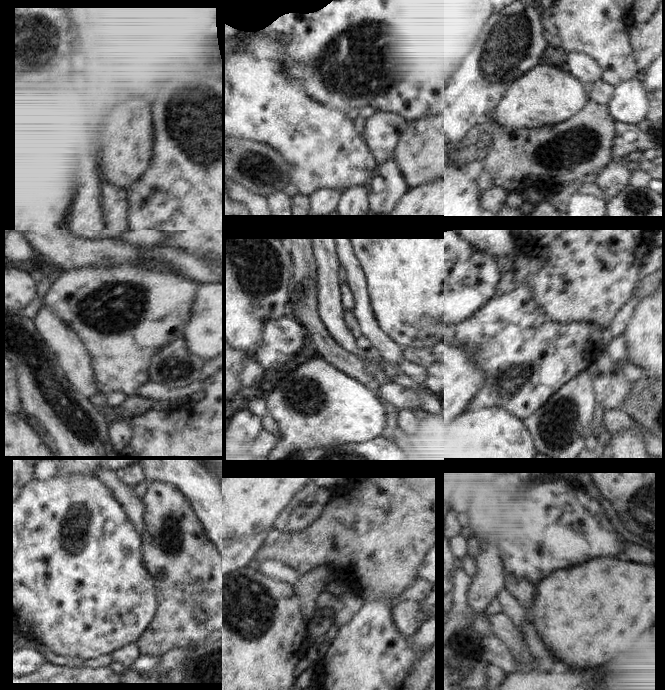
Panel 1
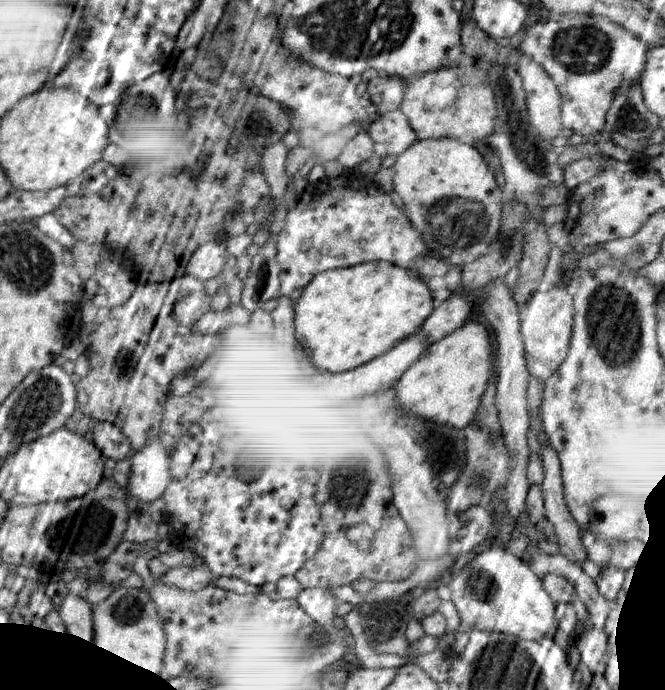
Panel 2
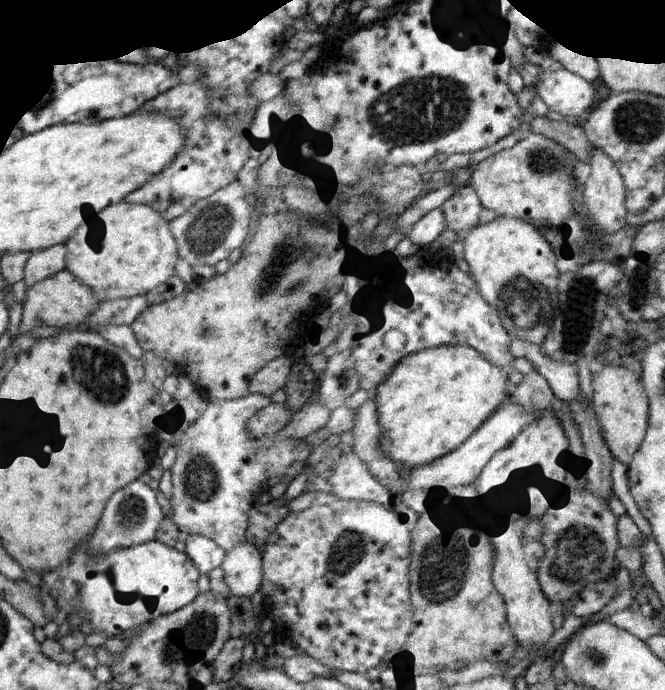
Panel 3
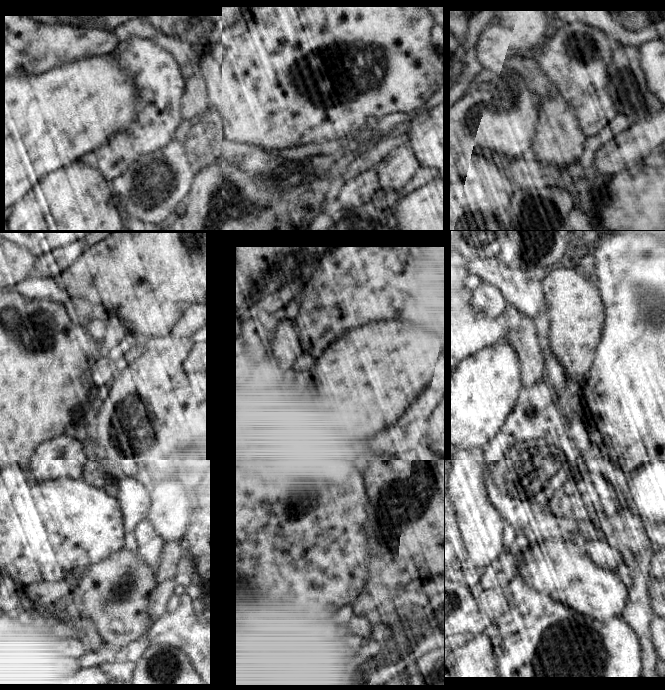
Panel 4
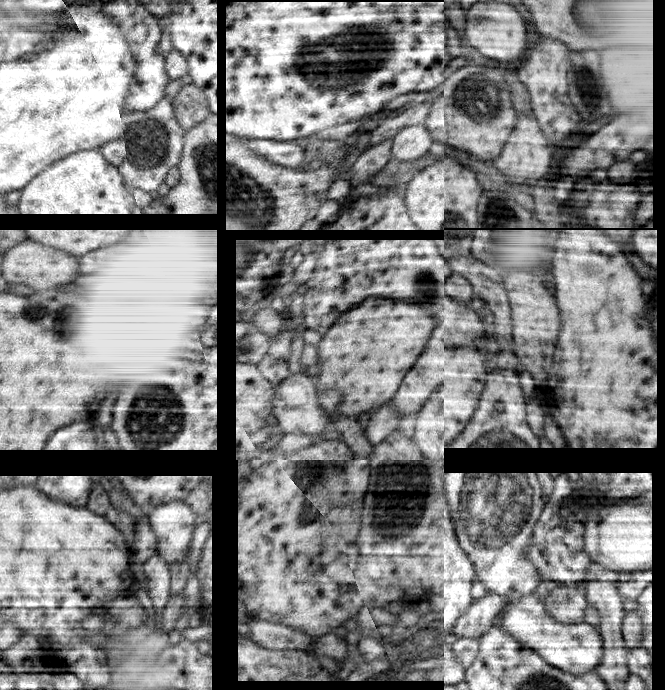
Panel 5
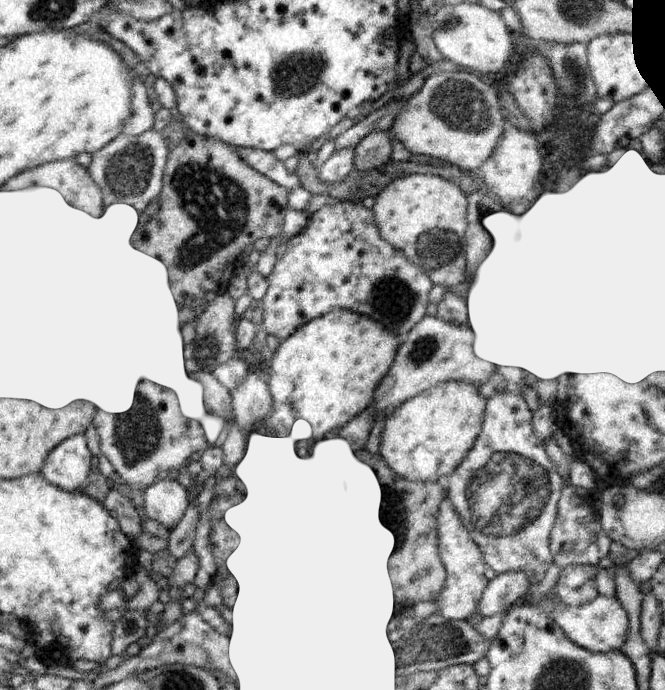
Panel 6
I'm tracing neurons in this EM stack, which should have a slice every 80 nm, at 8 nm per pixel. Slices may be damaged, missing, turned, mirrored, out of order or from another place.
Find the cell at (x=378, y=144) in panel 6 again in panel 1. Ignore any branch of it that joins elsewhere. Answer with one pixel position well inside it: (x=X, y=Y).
(x=386, y=186)

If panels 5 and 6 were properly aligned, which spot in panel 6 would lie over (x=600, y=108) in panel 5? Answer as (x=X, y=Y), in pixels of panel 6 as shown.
(x=591, y=100)

